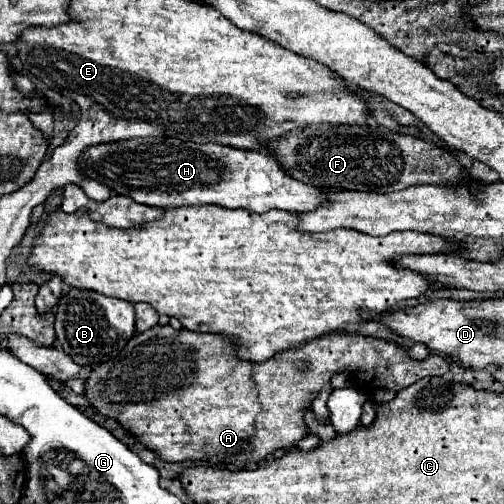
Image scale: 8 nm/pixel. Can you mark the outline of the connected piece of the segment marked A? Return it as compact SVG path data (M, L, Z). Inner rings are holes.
M154 326L154 328L150 328L142 334L134 334L130 338L130 342L126 344L126 348L123 348L113 360L106 362L106 364L100 364L98 368L92 370L90 378L86 378L84 398L100 416L116 420L142 446L150 448L158 458L162 458L166 462L204 460L204 462L210 462L214 466L218 466L218 464L222 464L222 466L244 466L244 462L266 460L268 454L274 454L276 450L284 450L288 446L294 446L298 440L304 438L304 434L308 434L308 426L304 424L304 412L310 408L310 404L316 398L316 394L320 392L320 388L330 382L334 372L354 372L356 384L360 388L368 388L368 384L370 384L370 390L372 390L372 386L376 384L376 388L400 390L400 388L406 388L410 384L414 384L416 380L420 380L424 376L432 376L432 374L438 374L438 377L444 376L448 372L448 362L438 354L428 354L424 360L412 360L412 358L406 356L406 348L400 348L394 342L368 338L368 336L360 336L360 334L344 334L344 332L324 334L318 340L314 338L314 342L306 342L306 346L298 346L298 350L282 350L282 352L274 354L274 358L270 358L268 362L246 362L246 360L238 360L234 356L234 346L226 338L220 338L218 334L198 334L198 332L188 332L188 330L178 330L176 332L172 326Z

